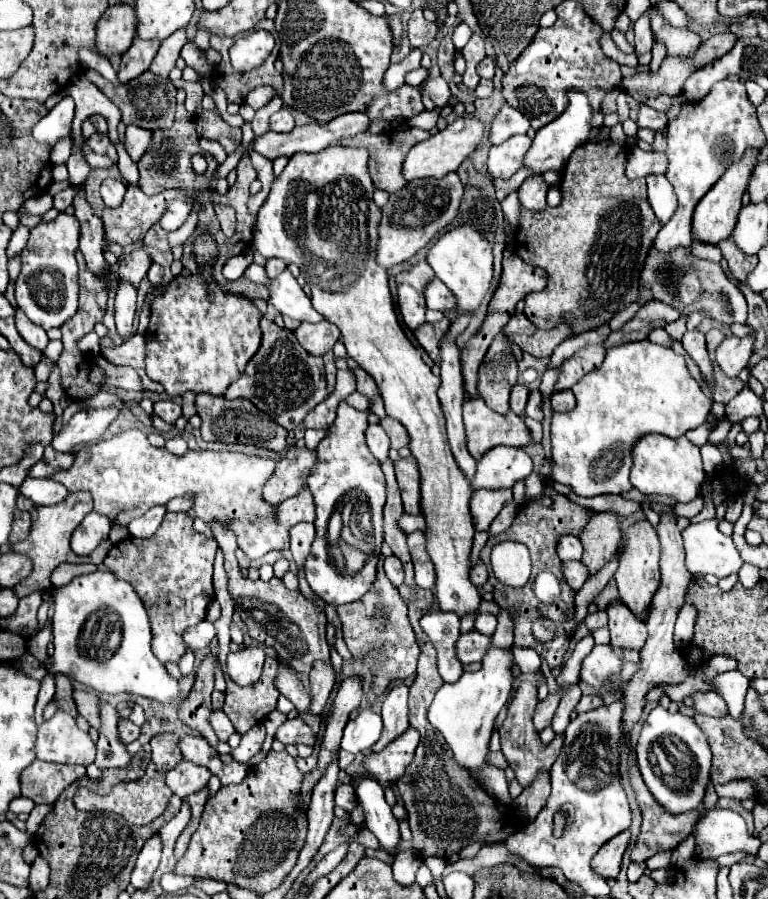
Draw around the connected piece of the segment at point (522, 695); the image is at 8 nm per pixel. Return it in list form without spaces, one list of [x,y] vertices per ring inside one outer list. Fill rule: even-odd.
[[[523,681],[519,685],[515,697],[509,703],[509,711],[507,711],[507,717],[505,717],[503,725],[499,727],[501,751],[507,757],[509,767],[515,771],[515,777],[523,787],[529,787],[539,777],[539,773],[547,773],[551,769],[551,765],[555,763],[555,757],[559,755],[561,745],[563,745],[563,737],[555,737],[549,745],[541,743],[539,734],[532,722],[537,704],[537,687],[529,681]]]

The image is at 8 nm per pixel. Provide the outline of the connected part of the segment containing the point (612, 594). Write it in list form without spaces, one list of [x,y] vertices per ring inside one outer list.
[[[609,581],[607,583],[607,587],[595,597],[595,603],[597,603],[597,607],[599,609],[605,609],[611,601],[615,601],[619,597],[619,593],[617,593],[617,585],[615,585],[615,581]]]

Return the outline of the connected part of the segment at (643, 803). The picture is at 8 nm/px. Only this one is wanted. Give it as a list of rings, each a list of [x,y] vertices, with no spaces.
[[[633,767],[633,771],[631,771],[631,783],[633,783],[635,795],[637,795],[641,813],[643,813],[641,835],[639,835],[637,847],[635,847],[633,853],[631,853],[631,859],[633,859],[633,861],[647,861],[649,857],[653,857],[653,855],[659,853],[659,851],[673,851],[673,849],[693,831],[695,823],[699,821],[699,811],[689,811],[689,813],[683,813],[683,815],[671,815],[671,813],[667,813],[667,811],[653,799],[653,795],[649,793],[649,789],[645,787],[645,783],[643,783],[643,779],[641,779],[637,767]]]

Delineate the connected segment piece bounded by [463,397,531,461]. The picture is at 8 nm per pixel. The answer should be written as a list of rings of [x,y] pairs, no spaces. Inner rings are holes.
[[[481,397],[467,399],[463,403],[463,421],[467,435],[467,449],[473,459],[489,451],[493,445],[523,447],[531,443],[529,429],[515,413],[499,415]]]

